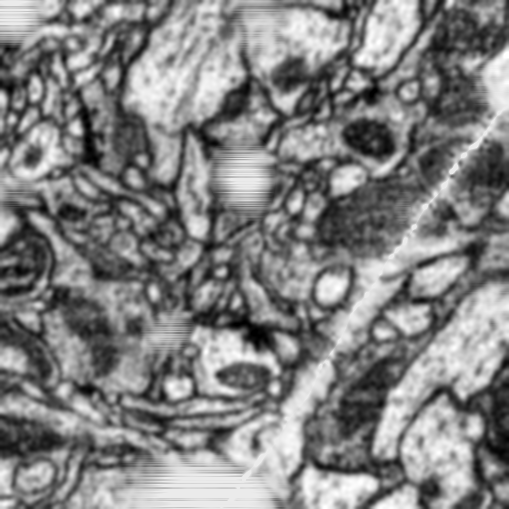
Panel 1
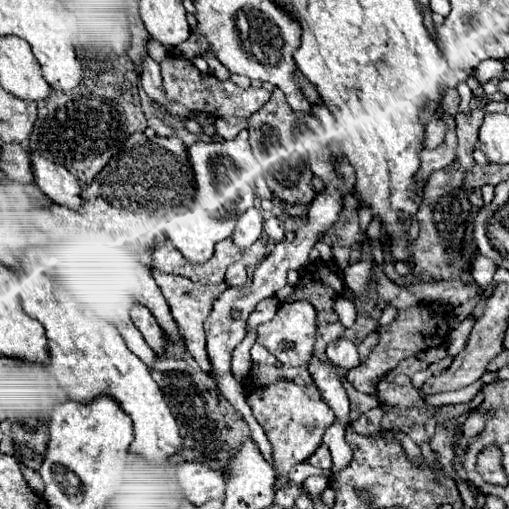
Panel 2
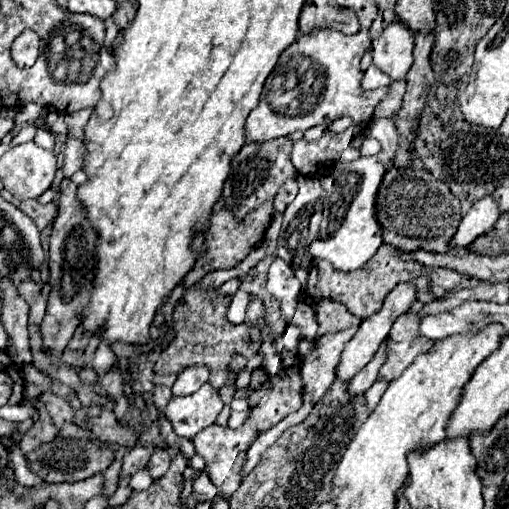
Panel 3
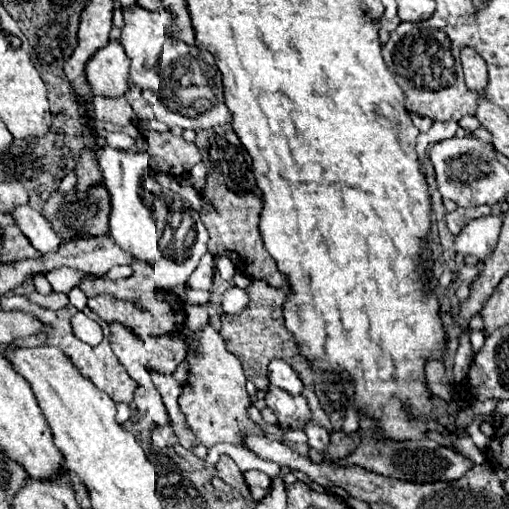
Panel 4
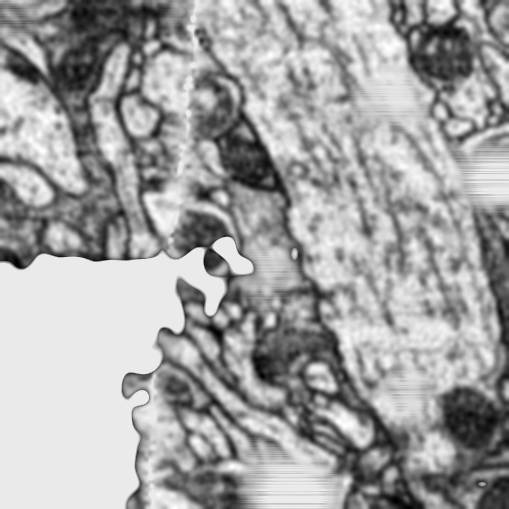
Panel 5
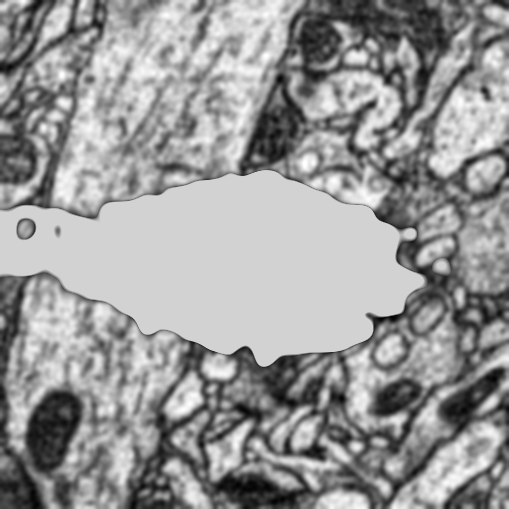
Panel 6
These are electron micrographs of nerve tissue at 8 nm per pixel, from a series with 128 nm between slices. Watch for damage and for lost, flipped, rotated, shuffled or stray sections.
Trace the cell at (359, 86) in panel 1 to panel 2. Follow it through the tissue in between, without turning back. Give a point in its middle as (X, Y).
(217, 69)

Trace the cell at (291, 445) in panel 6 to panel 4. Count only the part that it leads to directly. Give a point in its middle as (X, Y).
(134, 354)

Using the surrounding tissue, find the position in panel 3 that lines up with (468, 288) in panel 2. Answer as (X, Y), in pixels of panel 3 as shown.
(60, 320)

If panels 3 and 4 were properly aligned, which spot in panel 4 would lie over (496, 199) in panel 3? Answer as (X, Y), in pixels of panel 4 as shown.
(0, 195)

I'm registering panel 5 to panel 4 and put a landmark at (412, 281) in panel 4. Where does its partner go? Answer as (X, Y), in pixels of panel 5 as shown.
(450, 276)

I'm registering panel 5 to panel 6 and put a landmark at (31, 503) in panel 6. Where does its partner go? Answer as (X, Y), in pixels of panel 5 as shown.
(505, 503)

